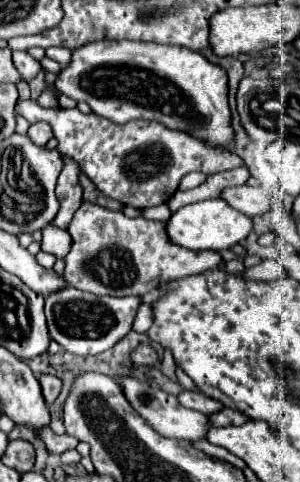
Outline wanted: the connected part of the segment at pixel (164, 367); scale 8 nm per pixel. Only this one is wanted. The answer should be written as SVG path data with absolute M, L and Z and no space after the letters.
M164 350L163 357L164 358L160 365L161 371L172 381L178 382L178 379L175 374L176 366L172 356L172 352L170 352L170 350Z

